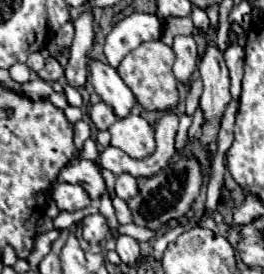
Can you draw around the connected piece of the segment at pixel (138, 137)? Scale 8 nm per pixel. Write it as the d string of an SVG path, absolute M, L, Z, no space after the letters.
M141 115L117 119L111 127L111 145L125 151L129 157L143 159L155 151L155 131Z

